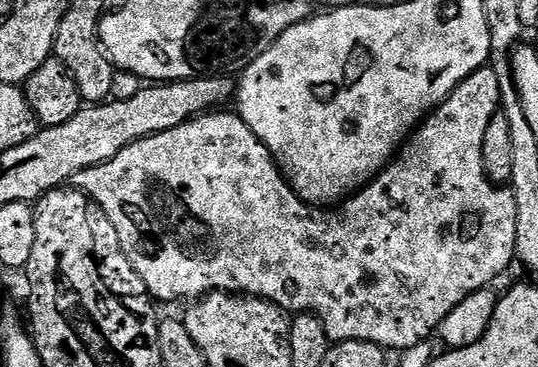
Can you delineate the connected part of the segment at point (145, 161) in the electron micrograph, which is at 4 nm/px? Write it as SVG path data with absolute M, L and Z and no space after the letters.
M484 67L469 75L443 101L442 105L426 118L409 140L399 150L391 164L371 182L370 185L359 190L342 206L343 217L338 217L335 211L328 211L323 207L306 205L295 194L294 189L285 180L280 166L257 135L253 135L250 127L239 118L238 112L208 111L185 122L181 127L170 129L157 135L149 135L113 155L111 161L98 165L92 169L81 171L73 181L78 188L88 195L97 195L97 200L103 212L112 219L117 219L124 230L136 225L139 229L151 232L151 273L149 285L154 296L160 302L179 301L182 297L198 299L208 293L226 291L248 297L262 297L265 301L272 301L280 309L291 315L312 313L319 317L325 327L327 336L332 342L364 341L377 343L388 351L402 351L413 347L417 343L428 340L438 330L439 325L446 319L453 307L461 303L461 299L469 299L469 295L478 289L486 289L516 260L515 244L517 243L517 199L507 187L496 187L487 178L487 171L483 168L483 144L485 131L489 123L501 109L499 84L497 75L490 67Z

